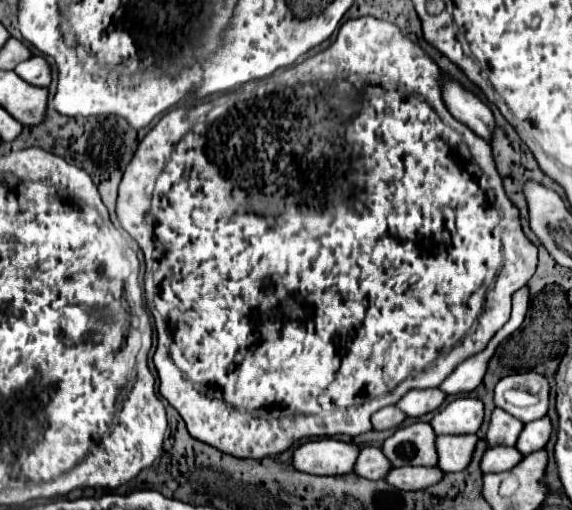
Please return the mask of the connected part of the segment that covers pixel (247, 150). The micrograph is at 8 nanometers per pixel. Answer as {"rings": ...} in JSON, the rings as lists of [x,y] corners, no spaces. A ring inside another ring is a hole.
{"rings":[[[362,16],[362,18],[352,18],[352,20],[346,20],[346,22],[344,22],[344,24],[342,24],[342,26],[340,26],[340,30],[338,30],[338,36],[336,36],[336,40],[334,40],[334,42],[332,42],[332,44],[330,44],[330,48],[328,48],[328,50],[322,50],[322,52],[318,52],[318,54],[314,54],[314,56],[310,56],[310,58],[306,58],[306,60],[304,60],[304,62],[300,62],[300,64],[296,64],[296,66],[290,66],[290,68],[286,68],[286,70],[278,70],[278,72],[274,72],[274,74],[272,74],[272,76],[268,76],[268,78],[264,78],[264,80],[254,80],[254,82],[248,82],[248,84],[242,84],[242,86],[240,86],[240,88],[238,88],[238,90],[232,90],[232,92],[226,92],[226,94],[224,94],[224,96],[220,96],[220,98],[218,98],[218,100],[214,100],[214,102],[208,102],[208,104],[206,104],[206,106],[204,106],[204,104],[198,104],[198,106],[192,106],[192,108],[188,108],[188,106],[180,106],[180,108],[176,108],[176,110],[172,110],[172,112],[168,112],[168,114],[166,114],[166,116],[162,116],[162,118],[160,118],[160,122],[158,122],[158,124],[156,124],[156,126],[154,126],[154,128],[152,128],[152,130],[150,130],[150,132],[148,132],[148,134],[146,134],[146,136],[144,136],[144,138],[142,138],[142,140],[140,140],[140,144],[138,144],[138,148],[136,148],[136,152],[134,152],[134,156],[132,156],[132,160],[130,160],[130,164],[128,164],[128,166],[126,166],[126,170],[124,170],[124,176],[122,176],[122,182],[120,182],[120,188],[118,188],[118,200],[116,200],[116,216],[118,216],[118,222],[120,222],[120,226],[122,226],[122,228],[124,228],[124,230],[126,230],[126,232],[128,232],[128,234],[130,234],[130,236],[132,236],[132,238],[134,238],[134,240],[136,240],[136,242],[138,242],[138,246],[140,246],[140,248],[142,248],[142,252],[144,252],[144,258],[146,258],[146,278],[144,278],[144,284],[146,284],[146,302],[148,302],[148,304],[152,304],[152,306],[154,306],[154,308],[156,308],[156,310],[158,310],[158,312],[160,312],[160,316],[162,316],[162,320],[164,320],[164,324],[166,324],[166,334],[168,334],[168,338],[170,338],[170,342],[168,342],[168,348],[166,348],[166,346],[162,346],[162,344],[160,344],[160,340],[158,340],[158,348],[156,348],[156,354],[154,354],[154,366],[156,366],[156,370],[158,370],[158,378],[160,378],[160,394],[162,394],[162,396],[164,396],[164,398],[166,398],[166,400],[168,400],[168,402],[170,402],[170,404],[172,404],[172,406],[174,406],[174,408],[176,408],[176,410],[178,410],[178,414],[180,414],[180,416],[182,416],[182,420],[184,420],[184,422],[186,422],[186,426],[188,426],[188,432],[190,432],[190,436],[192,436],[192,438],[196,438],[196,440],[200,440],[200,442],[204,442],[204,444],[210,444],[210,446],[214,446],[214,448],[218,448],[218,450],[222,450],[222,452],[226,452],[226,454],[232,454],[232,456],[236,456],[236,458],[254,458],[254,460],[262,460],[262,458],[268,458],[268,456],[276,456],[276,448],[280,448],[280,454],[282,454],[282,452],[286,452],[286,450],[288,450],[288,448],[290,448],[290,446],[292,446],[292,444],[294,444],[294,442],[298,442],[298,440],[300,440],[300,439],[302,439],[302,438],[320,438],[320,436],[336,436],[336,434],[348,434],[348,436],[358,436],[358,434],[364,434],[364,432],[370,432],[370,430],[372,430],[372,422],[370,422],[370,416],[372,416],[372,414],[374,414],[374,412],[376,412],[376,410],[380,410],[380,408],[382,408],[382,406],[386,406],[386,404],[394,404],[394,402],[396,402],[396,400],[386,400],[386,394],[390,394],[390,392],[392,392],[392,390],[396,390],[396,388],[398,388],[398,386],[400,386],[400,384],[404,384],[404,382],[406,382],[406,380],[408,380],[408,378],[410,378],[410,376],[420,376],[420,380],[422,380],[422,382],[420,382],[420,388],[438,388],[438,386],[440,386],[440,384],[442,384],[442,382],[444,382],[444,380],[446,380],[446,376],[450,376],[450,374],[452,374],[452,370],[454,370],[454,368],[456,368],[456,366],[458,366],[458,364],[460,364],[460,362],[464,362],[464,360],[466,360],[466,358],[468,358],[468,356],[474,356],[474,354],[478,354],[478,352],[482,352],[482,350],[484,350],[484,348],[486,348],[486,344],[488,344],[488,342],[490,342],[490,338],[492,338],[492,336],[494,336],[494,334],[496,334],[496,332],[498,332],[498,330],[500,330],[500,328],[502,328],[502,326],[504,326],[504,324],[506,324],[506,322],[508,322],[508,318],[510,318],[510,304],[512,304],[512,294],[514,294],[514,292],[516,292],[516,290],[518,290],[518,288],[522,288],[522,286],[524,286],[524,284],[528,284],[528,280],[530,280],[530,278],[532,278],[532,276],[534,276],[534,272],[536,272],[536,264],[538,264],[538,248],[536,248],[536,246],[534,246],[534,244],[532,244],[532,242],[530,242],[530,240],[528,240],[528,238],[526,238],[526,234],[524,234],[524,232],[522,232],[522,228],[520,228],[520,212],[518,212],[518,208],[516,208],[516,206],[514,206],[514,204],[512,204],[512,200],[510,200],[510,198],[508,198],[508,196],[506,196],[506,192],[504,192],[504,186],[502,186],[502,176],[500,176],[500,174],[498,174],[498,170],[496,170],[496,162],[494,162],[494,156],[492,156],[492,148],[490,148],[490,144],[488,144],[488,142],[486,142],[486,140],[482,140],[482,138],[480,138],[480,136],[476,136],[476,134],[474,134],[474,132],[472,132],[472,130],[470,130],[470,128],[468,128],[468,126],[464,126],[464,124],[460,124],[460,122],[458,122],[458,120],[456,120],[456,118],[452,118],[452,114],[450,114],[450,112],[448,112],[448,108],[446,108],[446,104],[444,104],[444,100],[442,100],[442,90],[440,90],[440,88],[442,88],[442,84],[440,84],[440,68],[438,68],[438,66],[436,66],[436,62],[434,62],[434,60],[432,60],[432,58],[430,58],[430,56],[428,56],[428,54],[426,54],[426,52],[424,52],[424,50],[422,50],[422,48],[420,48],[420,46],[418,46],[418,44],[416,44],[416,42],[412,42],[412,40],[410,40],[410,38],[408,38],[408,36],[404,36],[404,34],[402,34],[402,32],[400,32],[400,28],[398,28],[398,26],[396,26],[396,24],[392,24],[392,22],[388,22],[388,20],[380,20],[380,18],[374,18],[374,16]],[[434,104],[444,104],[444,108],[438,108],[438,114],[440,114],[440,116],[442,116],[442,118],[444,118],[444,120],[448,120],[448,124],[452,124],[452,128],[448,128],[448,124],[446,124],[446,122],[444,122],[444,120],[442,120],[442,118],[440,118],[440,116],[438,116],[438,114],[436,114],[436,110],[434,110],[434,108],[432,108],[432,107],[434,107]],[[334,204],[344,204],[344,212],[342,212],[342,210],[334,210]]]}

